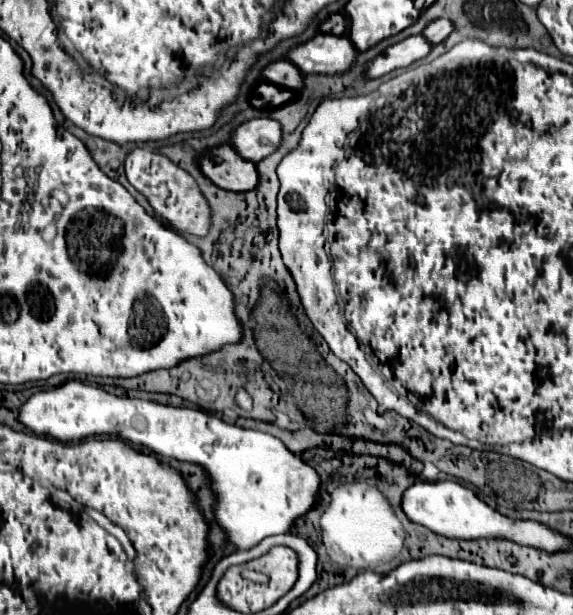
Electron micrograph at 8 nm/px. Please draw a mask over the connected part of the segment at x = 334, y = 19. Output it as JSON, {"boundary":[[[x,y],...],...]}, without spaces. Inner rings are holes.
{"boundary":[[[336,13],[336,15],[330,15],[326,21],[320,23],[320,33],[332,33],[332,35],[344,35],[346,33],[346,17],[342,13]]]}

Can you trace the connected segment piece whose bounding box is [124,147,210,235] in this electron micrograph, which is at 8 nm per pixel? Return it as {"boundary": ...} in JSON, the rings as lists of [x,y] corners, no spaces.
{"boundary":[[[136,147],[126,155],[124,161],[126,177],[132,187],[136,187],[148,203],[154,207],[156,215],[162,215],[170,221],[176,231],[192,233],[192,235],[206,235],[210,229],[210,207],[202,197],[196,181],[178,165],[174,165],[168,157],[152,151]]]}

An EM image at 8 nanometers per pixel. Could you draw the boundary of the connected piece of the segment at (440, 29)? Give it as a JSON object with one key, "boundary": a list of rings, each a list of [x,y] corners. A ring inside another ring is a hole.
{"boundary":[[[436,19],[436,21],[428,23],[422,33],[424,33],[426,39],[430,39],[432,45],[436,45],[436,43],[440,43],[442,39],[446,39],[450,31],[452,31],[452,23],[450,23],[448,19]]]}

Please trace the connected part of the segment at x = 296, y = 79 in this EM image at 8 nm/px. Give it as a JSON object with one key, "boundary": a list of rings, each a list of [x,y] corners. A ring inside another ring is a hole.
{"boundary":[[[274,61],[268,67],[262,69],[262,77],[274,85],[286,87],[286,89],[300,89],[302,87],[302,77],[296,65],[290,61]]]}

